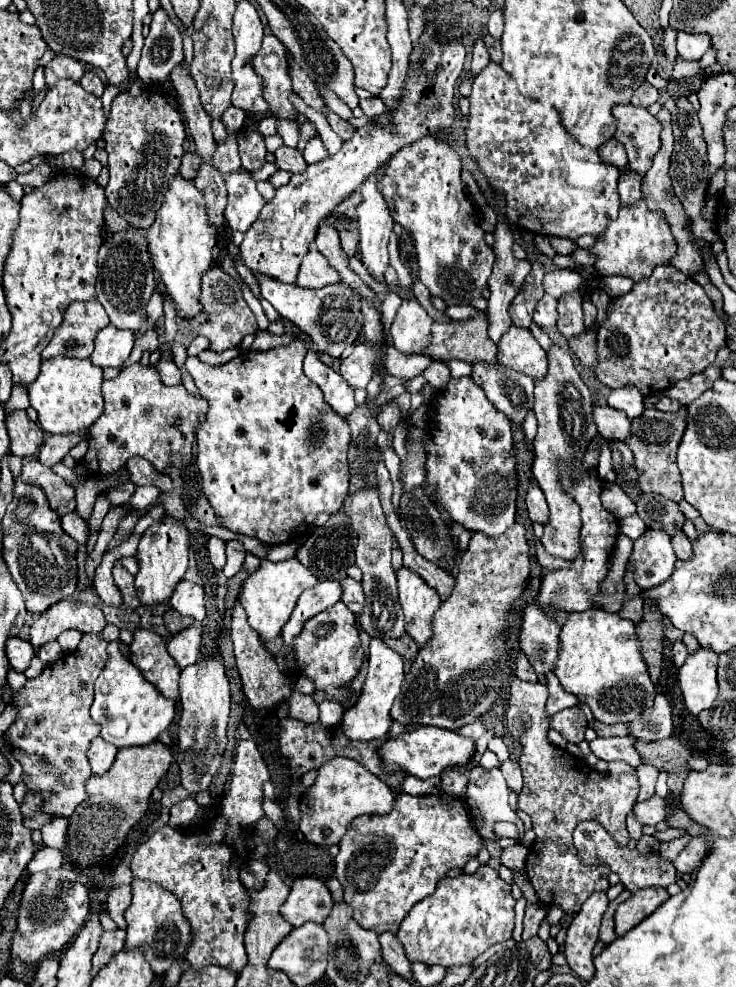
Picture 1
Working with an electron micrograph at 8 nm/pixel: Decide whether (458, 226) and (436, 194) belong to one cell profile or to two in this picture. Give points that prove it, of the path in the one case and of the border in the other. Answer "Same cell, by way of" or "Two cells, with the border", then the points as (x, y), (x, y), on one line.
Same cell, by way of (443, 212)

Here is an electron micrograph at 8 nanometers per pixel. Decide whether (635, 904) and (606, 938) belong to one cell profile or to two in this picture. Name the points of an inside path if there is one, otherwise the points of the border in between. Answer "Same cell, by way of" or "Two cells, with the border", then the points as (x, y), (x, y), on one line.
Two cells, with the border (618, 937), (614, 925), (614, 915), (616, 909), (619, 907), (619, 904), (625, 902), (625, 900), (627, 900), (627, 898), (631, 896), (631, 893)

